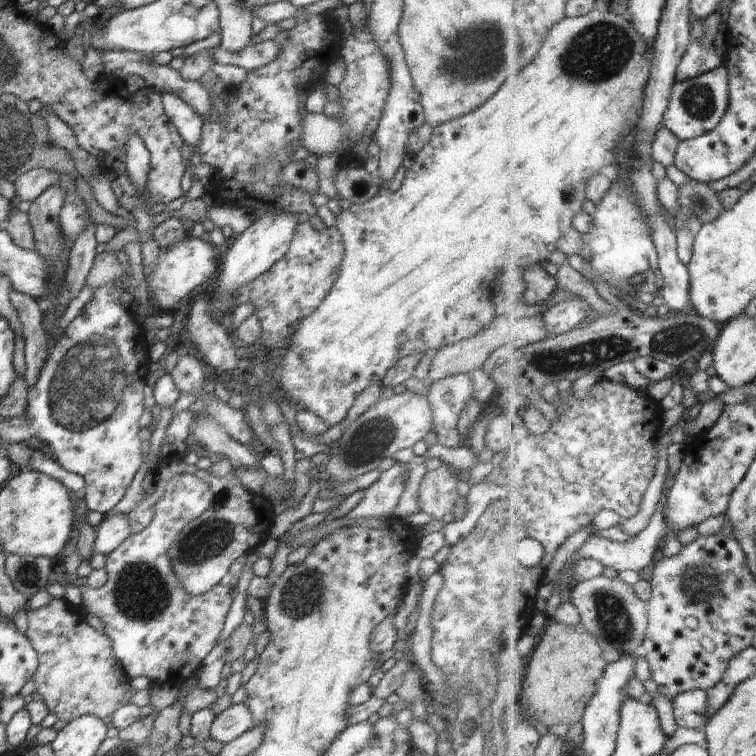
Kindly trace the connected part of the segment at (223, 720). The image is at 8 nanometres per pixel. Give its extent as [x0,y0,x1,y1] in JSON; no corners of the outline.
[209,704,253,744]

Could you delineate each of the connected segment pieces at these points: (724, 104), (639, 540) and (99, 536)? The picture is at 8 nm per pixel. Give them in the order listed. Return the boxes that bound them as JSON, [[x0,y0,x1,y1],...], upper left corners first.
[[665,64,731,141],[571,503,667,573],[95,513,131,555]]

